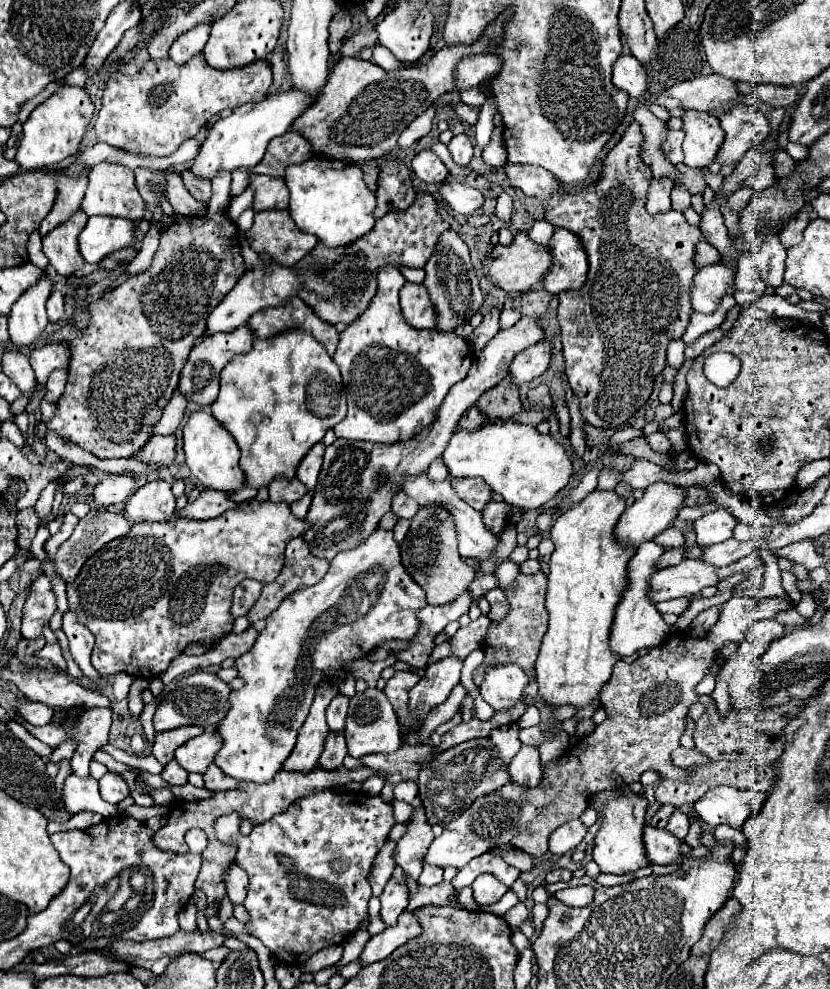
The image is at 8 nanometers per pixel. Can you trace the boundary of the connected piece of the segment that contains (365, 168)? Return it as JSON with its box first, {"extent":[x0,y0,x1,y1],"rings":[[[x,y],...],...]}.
{"extent":[358,160,378,190],"rings":[[[366,160],[366,162],[358,164],[358,166],[364,172],[364,182],[366,182],[367,186],[371,190],[376,189],[376,181],[378,179],[378,164],[376,164],[376,160]]]}

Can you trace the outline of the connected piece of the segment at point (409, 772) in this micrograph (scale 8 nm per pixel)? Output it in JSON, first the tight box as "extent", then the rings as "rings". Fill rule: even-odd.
{"extent":[360,742,434,802],"rings":[[[402,742],[402,746],[392,752],[392,754],[366,754],[360,758],[360,762],[368,768],[374,768],[374,770],[382,770],[386,776],[386,783],[380,793],[382,799],[385,802],[390,802],[394,800],[393,797],[393,786],[396,782],[402,782],[402,780],[416,780],[418,778],[418,770],[422,768],[422,758],[430,758],[430,750],[434,748],[428,748],[424,744],[416,744],[416,746],[410,746],[408,742]]]}

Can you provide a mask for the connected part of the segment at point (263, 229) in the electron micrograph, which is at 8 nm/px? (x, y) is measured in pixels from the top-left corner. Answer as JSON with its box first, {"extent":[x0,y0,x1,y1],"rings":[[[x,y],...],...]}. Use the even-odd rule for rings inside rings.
{"extent":[246,210,316,266],"rings":[[[260,210],[254,224],[246,232],[250,248],[258,254],[266,252],[280,266],[294,266],[314,246],[316,238],[298,230],[288,210]]]}

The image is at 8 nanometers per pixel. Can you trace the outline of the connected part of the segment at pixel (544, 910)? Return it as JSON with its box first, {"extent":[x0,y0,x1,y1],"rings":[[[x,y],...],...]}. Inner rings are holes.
{"extent":[529,904,548,944],"rings":[[[534,904],[534,908],[532,908],[532,922],[534,922],[534,926],[536,926],[536,932],[534,932],[532,938],[529,939],[531,944],[533,944],[539,936],[540,930],[542,930],[542,922],[544,922],[546,916],[548,916],[548,906],[546,906],[546,904]]]}

